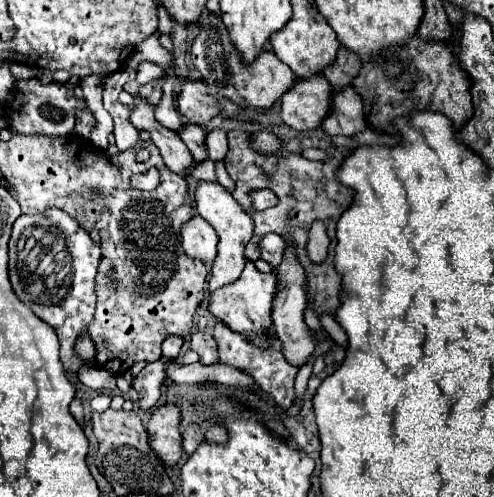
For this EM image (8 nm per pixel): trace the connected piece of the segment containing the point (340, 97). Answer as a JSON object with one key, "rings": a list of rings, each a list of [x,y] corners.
{"rings":[[[352,85],[332,93],[332,109],[328,117],[322,121],[324,133],[330,137],[350,137],[364,131],[364,127],[364,105],[360,101],[360,95],[352,89]]]}

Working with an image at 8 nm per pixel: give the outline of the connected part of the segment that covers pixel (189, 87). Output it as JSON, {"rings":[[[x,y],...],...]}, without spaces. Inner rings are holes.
{"rings":[[[200,81],[186,83],[178,95],[178,111],[192,123],[206,123],[220,113],[220,107],[214,97],[206,93]]]}

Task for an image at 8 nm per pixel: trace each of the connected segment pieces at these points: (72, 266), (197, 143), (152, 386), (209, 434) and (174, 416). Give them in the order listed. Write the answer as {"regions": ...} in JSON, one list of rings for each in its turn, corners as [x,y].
{"regions":[[[[58,209],[58,213],[46,213],[46,215],[22,215],[16,219],[12,227],[10,237],[10,283],[16,293],[16,297],[26,303],[36,317],[52,325],[60,339],[60,361],[64,365],[64,371],[70,375],[76,375],[80,367],[84,367],[84,359],[76,353],[74,345],[76,339],[88,331],[88,325],[94,319],[94,305],[96,305],[96,293],[94,293],[94,275],[98,269],[98,263],[102,259],[100,247],[90,239],[86,231],[78,227],[78,223]]],[[[182,125],[182,129],[178,131],[180,139],[186,143],[186,147],[192,151],[192,157],[196,161],[204,161],[206,159],[206,147],[204,147],[204,129],[198,125]]],[[[164,361],[148,363],[136,377],[134,377],[134,389],[140,395],[140,407],[152,409],[160,399],[160,385],[164,381]]],[[[218,423],[218,425],[214,425],[214,427],[208,427],[206,429],[206,441],[208,443],[226,443],[228,441],[228,429],[222,425],[222,423]]],[[[158,405],[152,409],[148,421],[148,435],[152,449],[166,465],[176,465],[182,457],[182,433],[180,433],[180,409],[176,405]]]]}

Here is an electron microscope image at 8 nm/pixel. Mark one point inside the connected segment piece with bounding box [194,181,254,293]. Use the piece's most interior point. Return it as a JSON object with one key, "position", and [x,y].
{"position":[234,226]}

